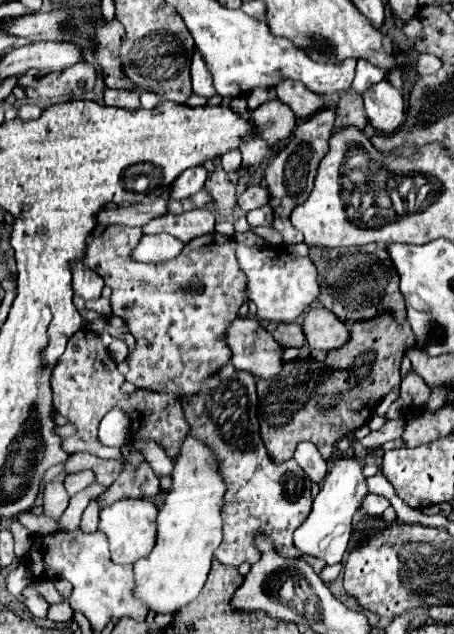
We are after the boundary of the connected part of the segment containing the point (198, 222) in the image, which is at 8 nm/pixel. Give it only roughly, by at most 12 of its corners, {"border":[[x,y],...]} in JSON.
{"border":[[208,210],[160,216],[144,234],[172,234],[184,244],[214,232]]}

